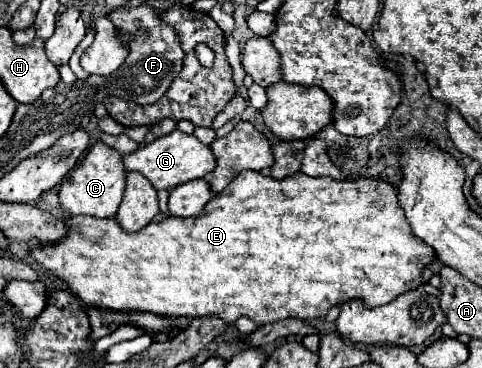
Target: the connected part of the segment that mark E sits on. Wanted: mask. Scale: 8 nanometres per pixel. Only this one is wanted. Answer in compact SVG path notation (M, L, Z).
M244 171L240 173L222 193L214 195L206 207L200 211L198 217L190 217L190 219L176 219L176 217L166 217L158 223L150 223L144 229L136 231L136 233L126 233L124 229L120 229L120 225L116 223L116 219L94 219L94 217L70 217L66 219L66 225L70 227L70 233L54 243L54 245L42 245L42 249L34 249L32 257L42 263L46 269L50 269L52 273L56 273L58 277L62 277L70 289L74 291L74 295L78 295L86 305L92 307L100 307L100 309L112 309L112 311L148 311L154 315L168 315L168 317L220 317L226 323L234 323L236 319L240 319L242 315L254 319L258 325L266 325L266 323L274 323L280 319L316 319L316 317L324 317L328 313L330 307L334 305L342 305L346 301L362 301L366 307L378 307L378 305L386 305L390 301L394 301L398 295L416 289L418 285L424 283L424 279L420 277L422 269L426 269L428 265L434 263L436 253L422 243L410 229L410 225L406 223L404 213L400 211L400 203L398 203L398 187L382 181L382 179L344 179L344 181L336 181L332 177L308 177L304 173L296 173L292 177L286 177L282 181L276 181L272 177L264 177L258 171Z

